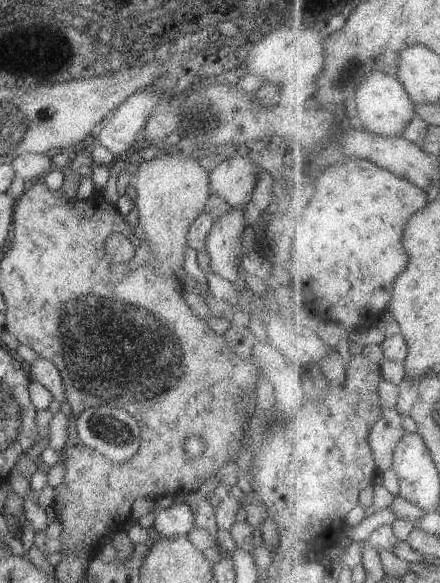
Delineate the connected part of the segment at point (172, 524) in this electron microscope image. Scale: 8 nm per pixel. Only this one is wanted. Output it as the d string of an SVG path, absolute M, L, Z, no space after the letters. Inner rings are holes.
M186 503L172 504L167 508L156 510L151 524L151 529L162 538L186 536L193 527L192 512Z

